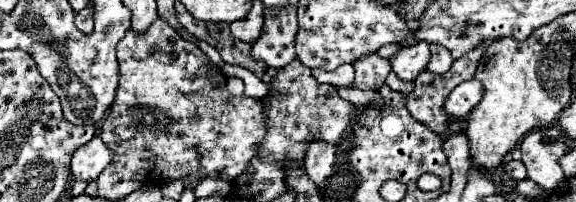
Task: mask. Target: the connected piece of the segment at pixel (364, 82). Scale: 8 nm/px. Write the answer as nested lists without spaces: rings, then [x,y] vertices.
[[[377,54],[367,56],[359,62],[353,64],[355,66],[355,82],[353,86],[359,90],[371,90],[371,88],[379,88],[385,84],[387,74],[391,72],[391,64],[383,58],[379,58]]]

